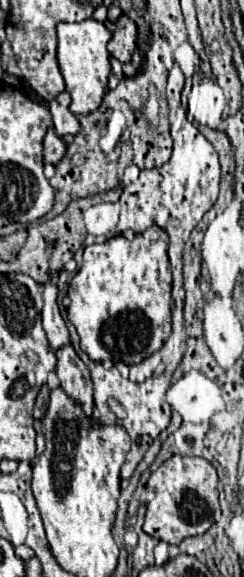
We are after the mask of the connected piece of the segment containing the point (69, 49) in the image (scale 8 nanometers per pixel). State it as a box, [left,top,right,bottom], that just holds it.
[57,19,111,113]

